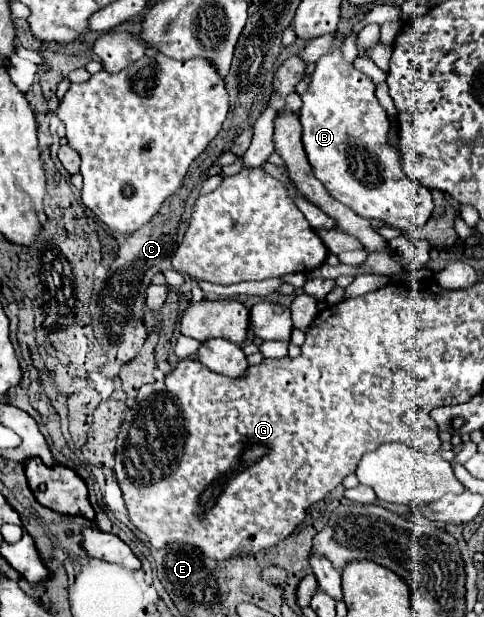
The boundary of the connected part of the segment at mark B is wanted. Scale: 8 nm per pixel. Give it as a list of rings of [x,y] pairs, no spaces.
[[[338,34],[338,48],[316,62],[308,92],[302,94],[300,122],[308,162],[326,190],[356,214],[368,220],[382,220],[412,234],[432,214],[430,190],[402,172],[398,150],[388,146],[390,124],[374,94],[376,86],[368,76],[344,62],[340,52],[342,40],[344,34]]]

